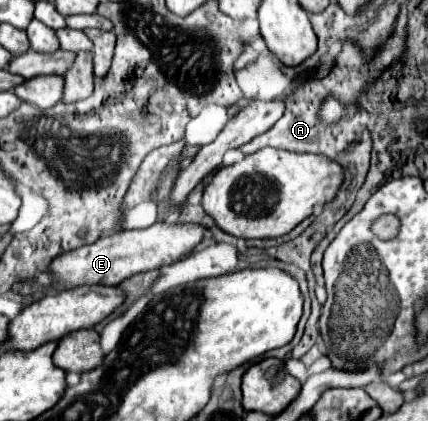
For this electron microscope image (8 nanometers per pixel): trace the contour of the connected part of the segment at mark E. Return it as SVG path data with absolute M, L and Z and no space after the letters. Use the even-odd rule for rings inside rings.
M159 221L147 229L125 229L125 231L113 233L113 235L105 235L91 245L83 245L79 249L73 249L73 251L57 257L51 263L51 275L55 279L53 285L57 285L57 281L65 281L67 283L65 289L73 289L73 287L81 287L81 285L119 285L123 279L127 279L139 271L159 269L159 267L173 265L175 261L183 259L203 241L205 233L207 233L207 227L197 225L197 223L163 223L163 221Z

